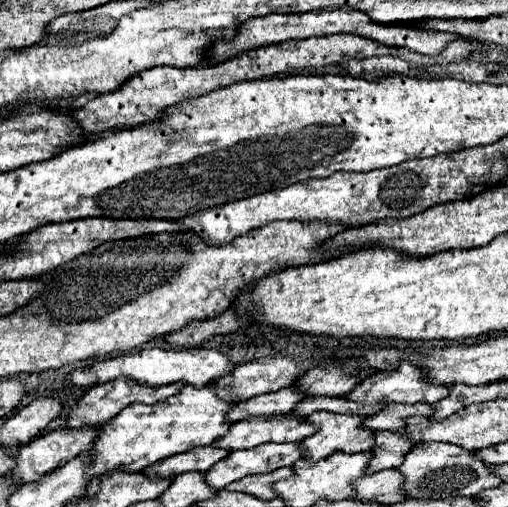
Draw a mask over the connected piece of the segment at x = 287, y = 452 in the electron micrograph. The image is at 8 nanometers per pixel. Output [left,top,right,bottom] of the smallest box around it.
[205,444,301,490]

